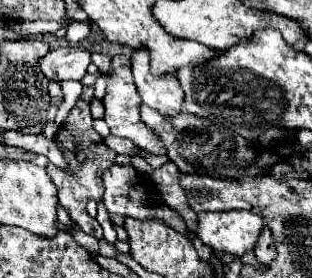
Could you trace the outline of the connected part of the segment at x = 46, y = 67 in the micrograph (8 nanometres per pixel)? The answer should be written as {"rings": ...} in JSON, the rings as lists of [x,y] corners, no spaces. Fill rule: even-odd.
{"rings":[[[71,46],[71,48],[51,50],[47,56],[39,60],[39,68],[49,80],[57,80],[57,82],[81,80],[87,72],[89,62],[91,60],[87,50],[79,46]]]}

